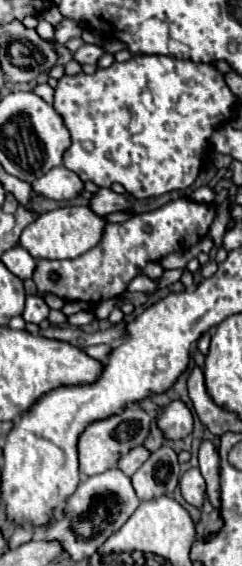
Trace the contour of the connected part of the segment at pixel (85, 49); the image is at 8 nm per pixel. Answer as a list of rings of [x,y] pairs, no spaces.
[[[82,45],[82,47],[74,53],[74,61],[78,61],[80,65],[94,65],[94,63],[100,59],[102,53],[104,53],[104,51],[102,51],[100,47],[96,47],[96,45]]]

